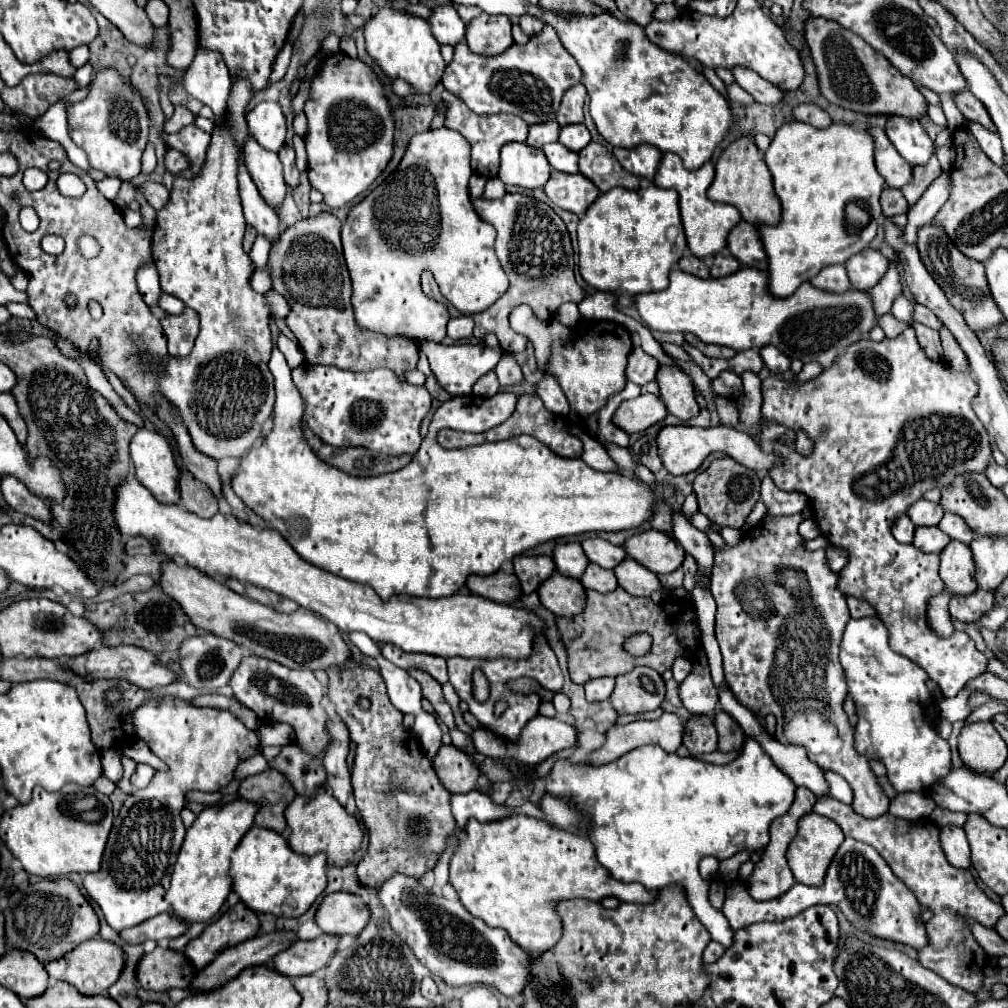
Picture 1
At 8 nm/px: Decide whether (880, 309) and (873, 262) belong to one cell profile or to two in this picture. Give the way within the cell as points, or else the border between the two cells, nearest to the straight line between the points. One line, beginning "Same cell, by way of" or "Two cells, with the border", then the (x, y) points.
Two cells, with the border (868, 292), (873, 287), (875, 287), (875, 285), (879, 284), (879, 281), (884, 277), (884, 274), (889, 270), (891, 261)

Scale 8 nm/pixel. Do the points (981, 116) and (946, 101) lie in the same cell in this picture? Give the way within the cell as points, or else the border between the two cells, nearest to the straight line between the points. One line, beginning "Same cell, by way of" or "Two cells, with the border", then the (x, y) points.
Two cells, with the border (952, 96), (957, 109), (970, 122)

